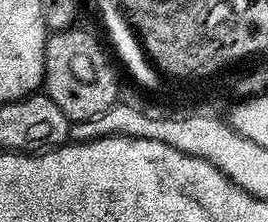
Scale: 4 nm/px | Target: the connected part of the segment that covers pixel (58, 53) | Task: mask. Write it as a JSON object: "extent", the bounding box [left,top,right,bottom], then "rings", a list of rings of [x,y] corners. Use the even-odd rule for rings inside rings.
{"extent":[43,30,120,123],"rings":[[[58,30],[49,33],[48,43],[44,46],[43,89],[62,108],[69,123],[82,120],[94,120],[115,106],[120,94],[120,82],[116,79],[116,70],[108,59],[100,42],[88,30]]]}

